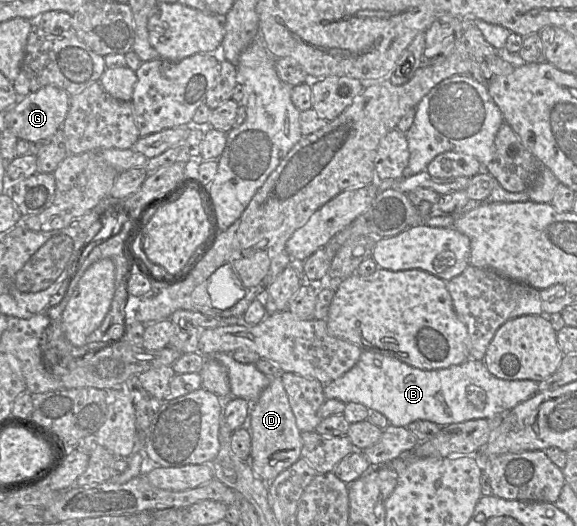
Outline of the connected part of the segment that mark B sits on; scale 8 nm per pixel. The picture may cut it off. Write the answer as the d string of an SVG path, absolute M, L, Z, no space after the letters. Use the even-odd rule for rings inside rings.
M362 351L358 362L338 379L325 384L326 400L338 399L345 404L355 402L384 414L391 425L406 427L417 420L434 422L441 427L474 419L491 419L502 416L539 391L533 380L505 380L492 375L483 361L467 359L461 364L437 370L421 370L396 358Z

